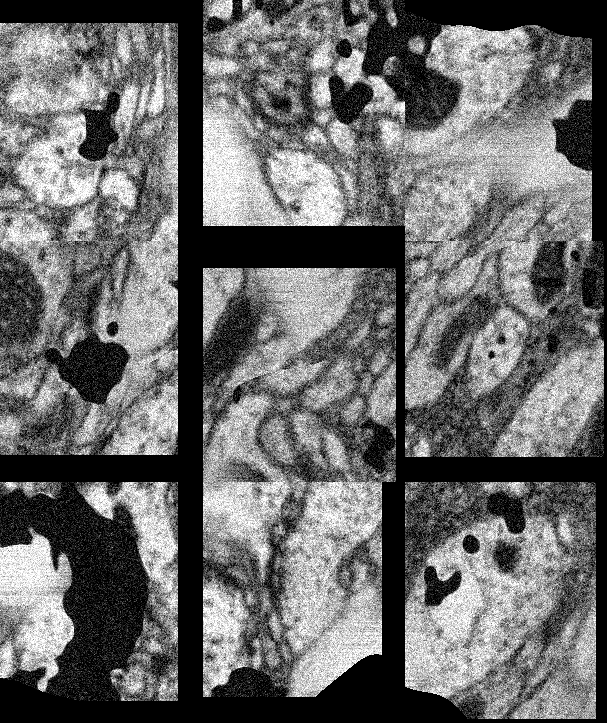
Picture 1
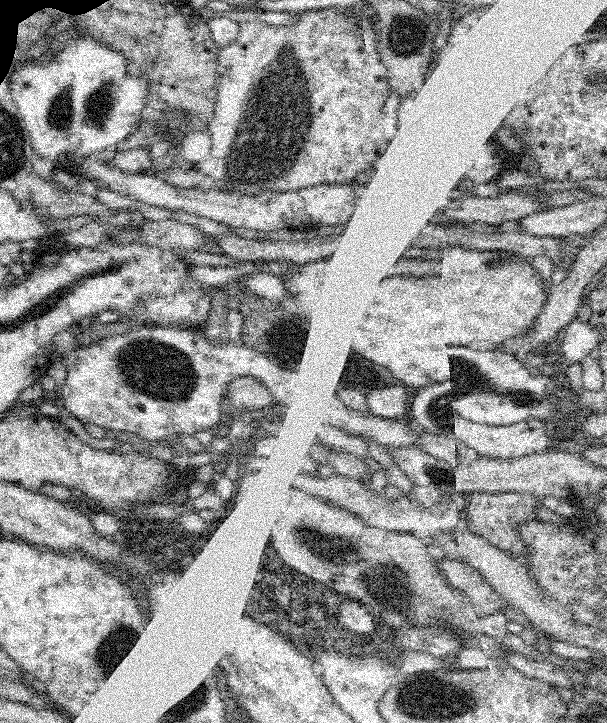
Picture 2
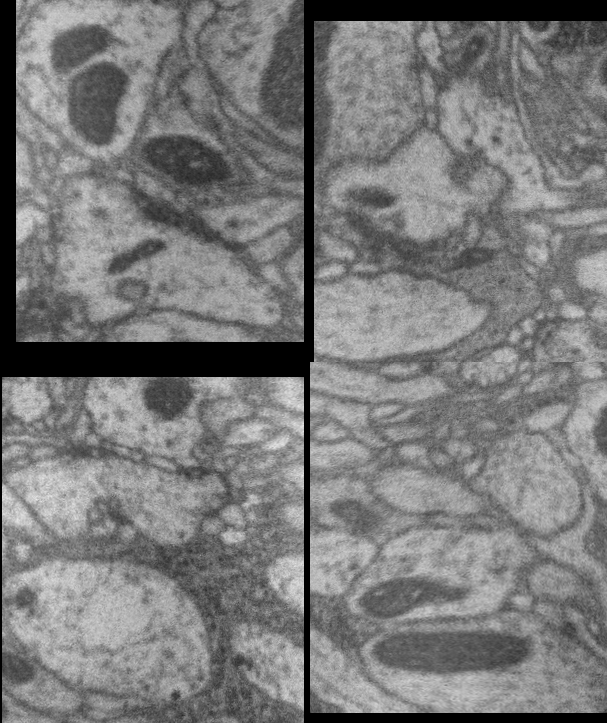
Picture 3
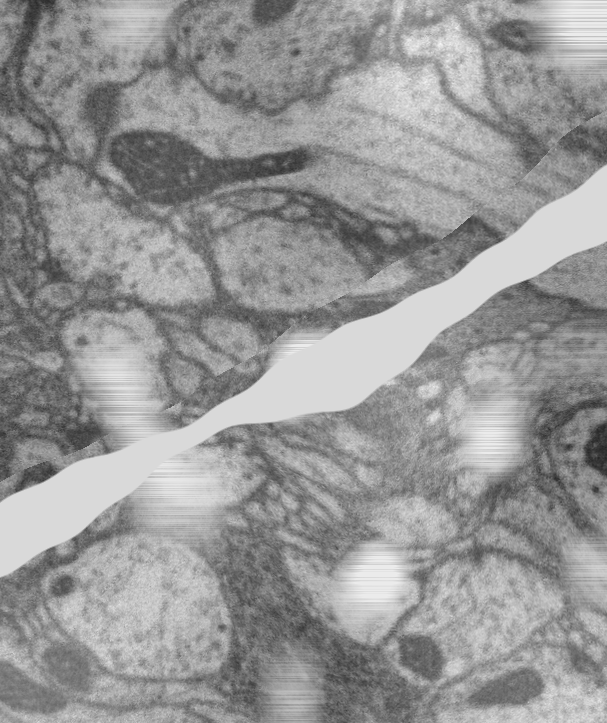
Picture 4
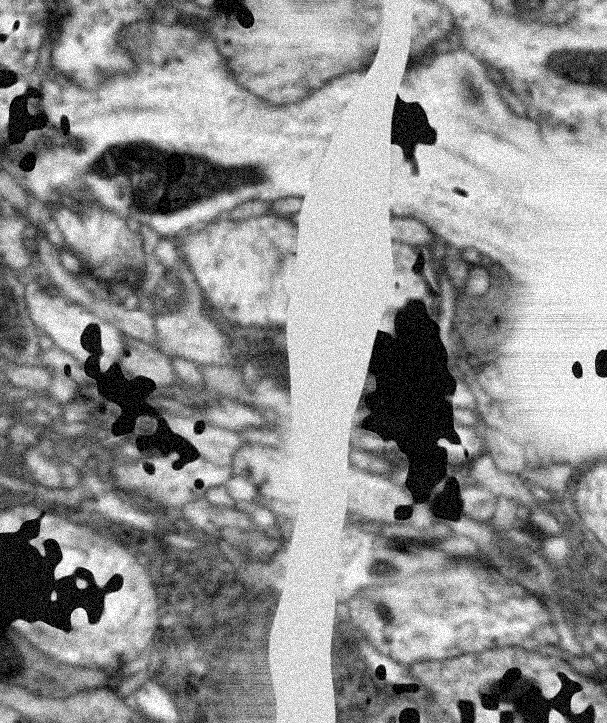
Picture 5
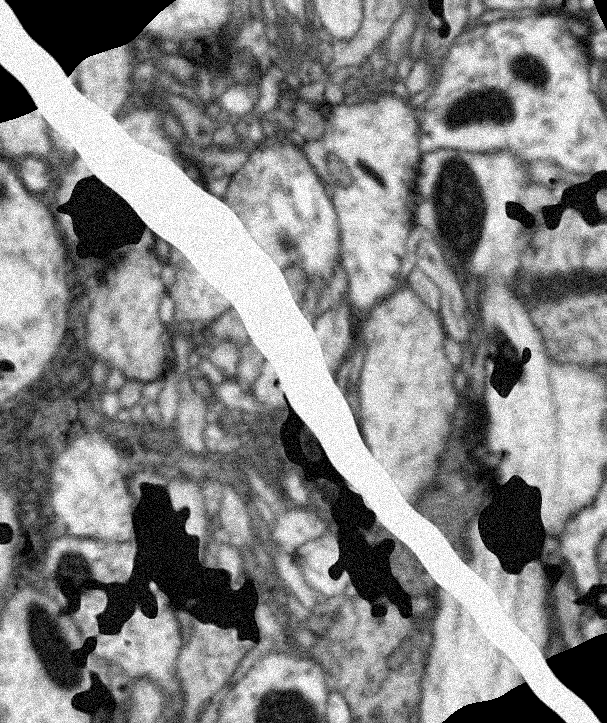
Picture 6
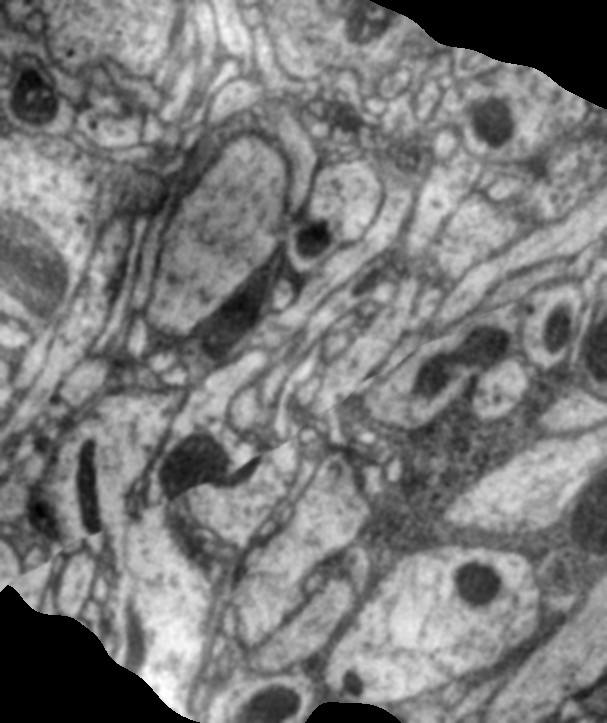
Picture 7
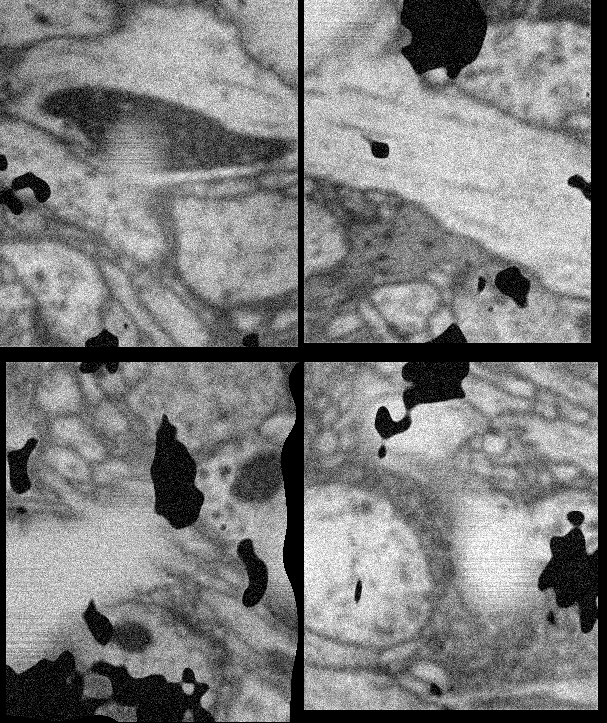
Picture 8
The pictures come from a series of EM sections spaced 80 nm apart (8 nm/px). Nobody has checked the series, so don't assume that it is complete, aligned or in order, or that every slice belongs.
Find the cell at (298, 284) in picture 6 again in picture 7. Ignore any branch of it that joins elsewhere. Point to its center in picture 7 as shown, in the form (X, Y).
(246, 413)

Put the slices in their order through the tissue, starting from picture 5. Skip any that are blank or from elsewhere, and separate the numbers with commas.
5, 8, 4, 6, 3, 1, 7, 2

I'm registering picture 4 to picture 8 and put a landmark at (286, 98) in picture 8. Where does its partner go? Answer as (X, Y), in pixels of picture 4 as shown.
(261, 114)

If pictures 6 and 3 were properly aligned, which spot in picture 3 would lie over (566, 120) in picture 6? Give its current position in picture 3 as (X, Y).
(137, 28)

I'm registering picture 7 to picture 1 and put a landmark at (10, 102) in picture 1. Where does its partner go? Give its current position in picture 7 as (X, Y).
(66, 27)

